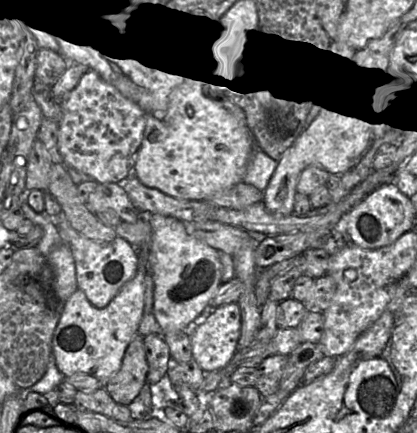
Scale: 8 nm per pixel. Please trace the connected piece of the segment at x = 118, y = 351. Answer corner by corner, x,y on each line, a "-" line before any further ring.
137,249
139,264
135,276
104,308
92,305
78,288
63,305
53,335
53,354
58,369
65,377
87,374
106,383
121,368
124,354
138,334
143,317
148,249

